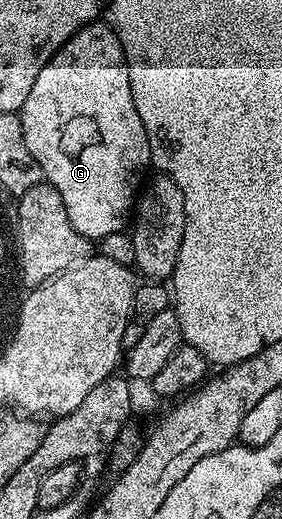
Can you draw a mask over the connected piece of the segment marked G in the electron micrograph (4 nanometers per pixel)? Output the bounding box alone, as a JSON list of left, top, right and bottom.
[18,20,151,240]

